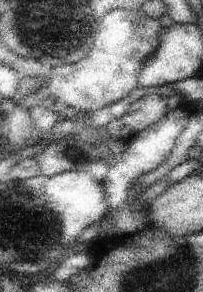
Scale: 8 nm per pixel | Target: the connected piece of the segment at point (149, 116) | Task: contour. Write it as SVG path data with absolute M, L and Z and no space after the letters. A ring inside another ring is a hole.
M159 94L144 95L128 107L121 116L123 124L139 133L142 129L162 120L166 115L167 98Z

